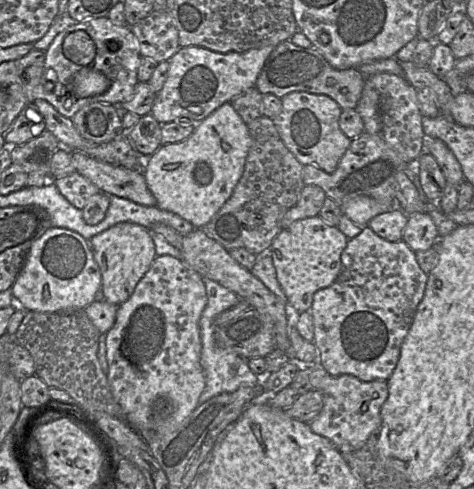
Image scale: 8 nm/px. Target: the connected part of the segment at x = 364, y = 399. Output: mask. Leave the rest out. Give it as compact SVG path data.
M320 365L310 372L310 382L312 390L322 393L323 408L308 424L314 433L329 439L343 457L344 454L363 447L372 434L378 433L381 426L381 406L388 397L387 381L365 382L348 374L331 376Z

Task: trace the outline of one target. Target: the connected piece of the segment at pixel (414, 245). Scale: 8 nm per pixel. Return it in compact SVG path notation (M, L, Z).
M415 212L408 215L408 221L404 228L402 241L414 252L426 251L436 246L438 231L430 215Z

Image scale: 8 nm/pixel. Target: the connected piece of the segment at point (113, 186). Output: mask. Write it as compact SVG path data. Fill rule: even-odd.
M72 151L71 158L76 172L96 185L101 192L144 206L156 206L156 199L147 186L143 171L114 166L82 152Z

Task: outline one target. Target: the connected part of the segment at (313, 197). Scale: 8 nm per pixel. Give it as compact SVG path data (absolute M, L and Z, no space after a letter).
M304 185L297 203L283 215L281 229L289 227L294 221L319 216L325 199L325 192L320 187Z

